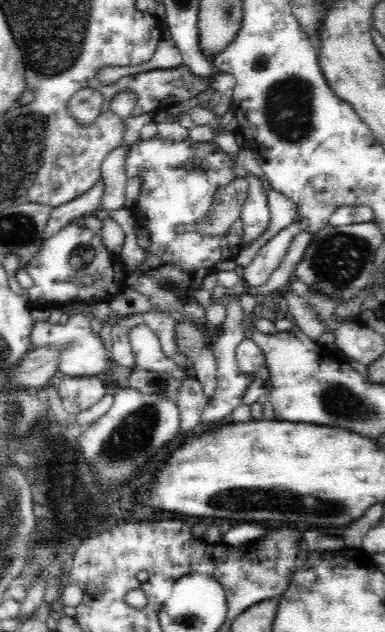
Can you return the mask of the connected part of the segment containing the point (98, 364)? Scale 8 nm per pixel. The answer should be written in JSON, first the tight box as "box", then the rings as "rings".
{"box":[29,303,108,377],"rings":[[[91,303],[82,304],[86,304],[83,311],[68,313],[68,319],[64,325],[60,325],[60,323],[52,325],[48,321],[36,321],[31,324],[29,330],[30,351],[38,350],[38,348],[51,348],[59,352],[57,354],[59,358],[59,377],[93,376],[108,371],[104,342],[90,327],[92,316],[95,316],[92,312]]]}

